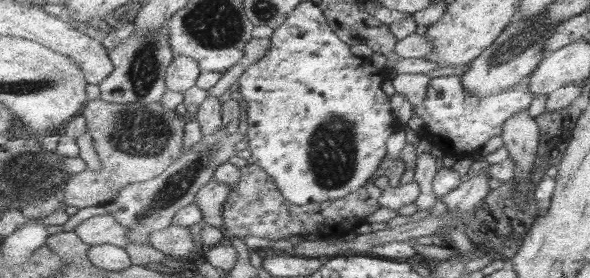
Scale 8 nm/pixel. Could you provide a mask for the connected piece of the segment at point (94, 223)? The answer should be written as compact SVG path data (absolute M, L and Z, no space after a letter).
M109 214L105 216L95 216L83 221L75 228L75 232L90 246L113 244L125 249L127 245L132 243L129 237L129 228L120 224L116 218Z

